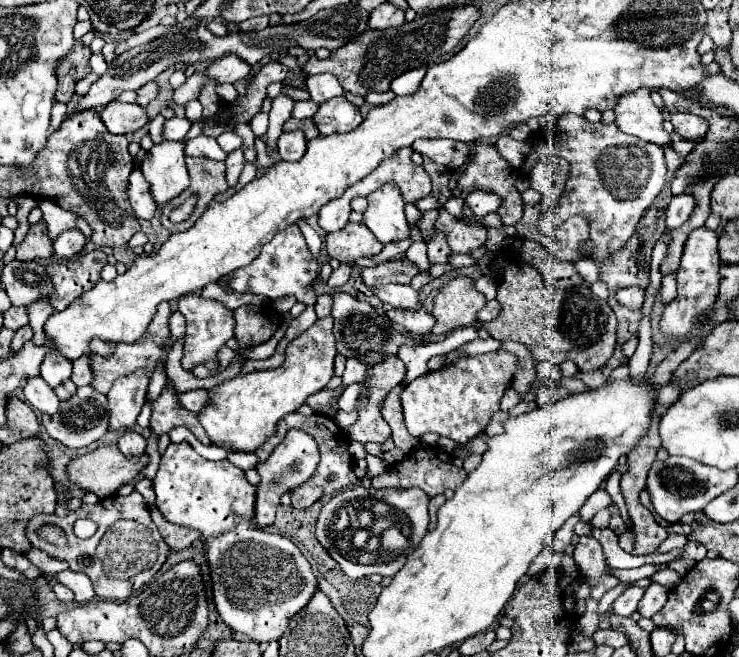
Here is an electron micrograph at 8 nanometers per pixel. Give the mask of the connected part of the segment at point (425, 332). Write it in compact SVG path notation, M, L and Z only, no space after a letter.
M425 308L417 310L417 312L409 312L409 310L389 310L387 312L389 320L405 326L405 330L413 336L429 336L431 328L435 326L435 320L431 314L425 312Z

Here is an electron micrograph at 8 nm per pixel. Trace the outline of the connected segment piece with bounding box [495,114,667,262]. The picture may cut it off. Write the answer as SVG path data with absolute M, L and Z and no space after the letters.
M563 114L555 126L535 132L535 140L529 136L527 140L517 141L503 134L497 138L495 148L505 160L509 158L507 162L511 162L513 168L519 168L518 173L522 173L525 164L525 175L530 173L539 156L561 156L569 162L571 174L567 186L559 204L539 220L539 232L553 236L553 228L565 222L569 214L587 218L591 228L593 262L609 260L625 246L633 236L641 214L653 204L667 182L667 166L661 146L621 132L615 122L589 122L577 114Z

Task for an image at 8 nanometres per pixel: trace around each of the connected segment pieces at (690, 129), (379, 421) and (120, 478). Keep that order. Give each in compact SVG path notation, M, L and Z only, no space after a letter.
M673 114L671 124L685 140L691 140L691 142L697 142L707 132L705 120L701 120L701 116L693 116L693 114Z
M363 412L359 414L357 422L347 428L347 434L351 440L363 442L363 444L367 442L383 444L391 436L391 428L379 412Z
M103 446L103 448L97 448L93 452L85 454L85 456L73 458L67 464L67 478L73 486L87 490L87 492L93 492L99 498L107 498L107 496L113 496L123 484L133 482L139 476L141 468L147 464L147 460L149 460L147 454L139 456L137 460L125 460L125 456L121 456L117 446Z

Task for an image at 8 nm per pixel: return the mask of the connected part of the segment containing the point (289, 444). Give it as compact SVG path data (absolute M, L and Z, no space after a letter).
M289 428L285 440L269 454L269 458L255 466L257 474L261 476L261 482L257 486L257 500L255 500L255 518L253 518L255 526L267 528L267 526L273 524L275 510L279 506L281 494L291 492L293 488L301 486L305 480L309 480L309 476L313 476L313 472L317 470L319 460L321 458L319 458L317 442L309 434L305 434L297 428Z

